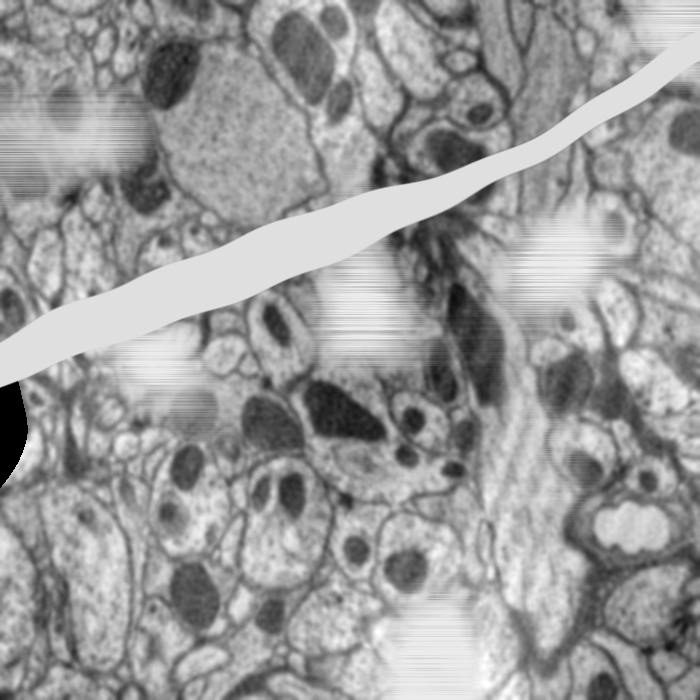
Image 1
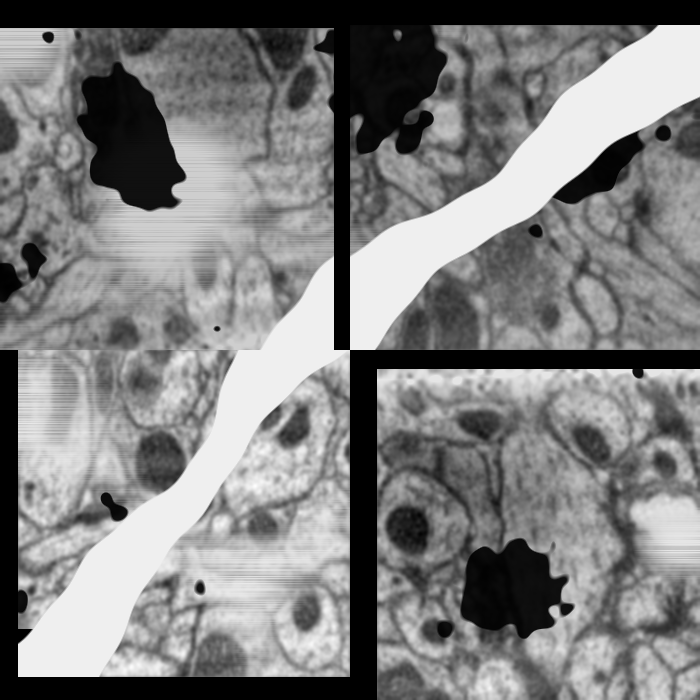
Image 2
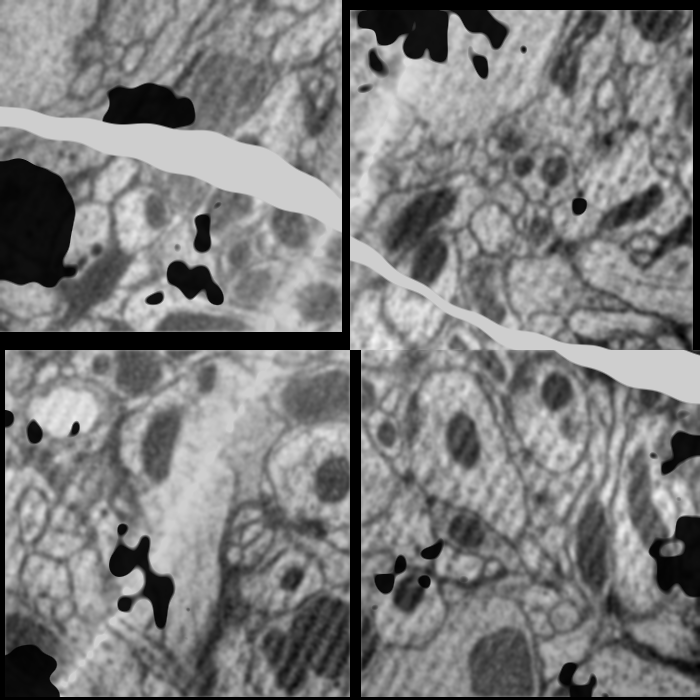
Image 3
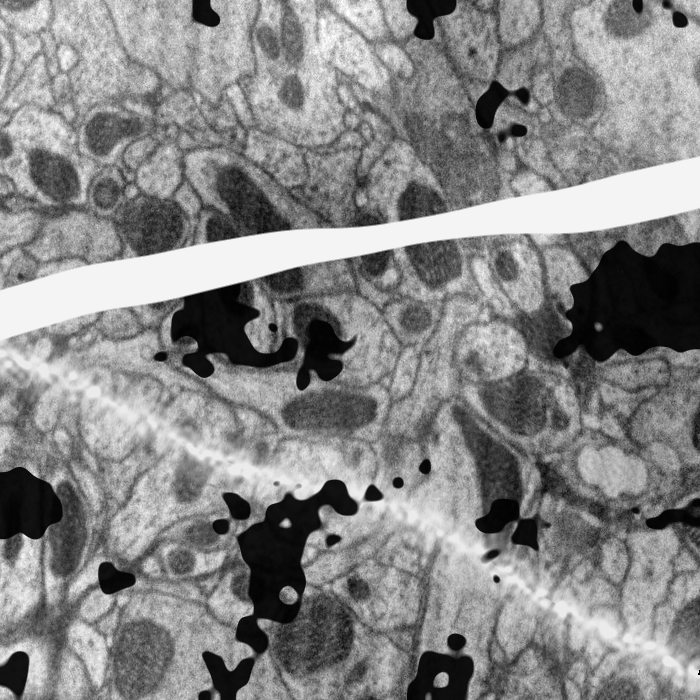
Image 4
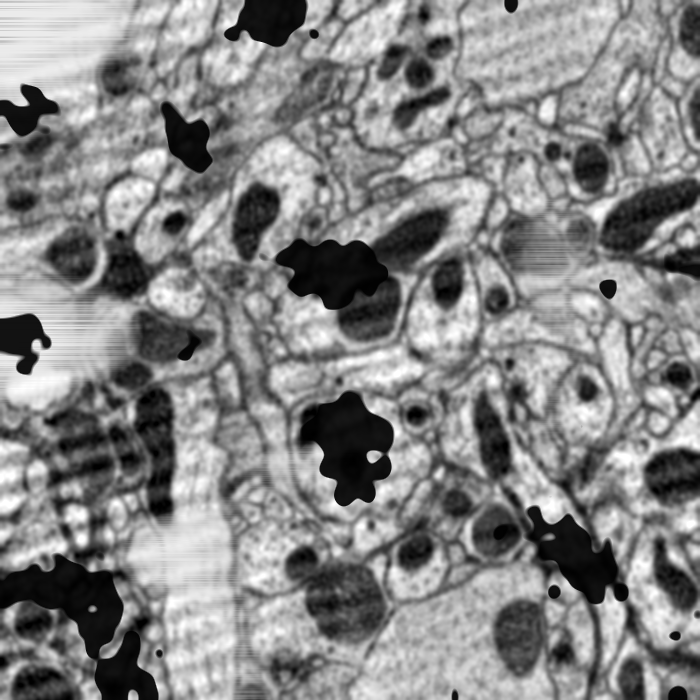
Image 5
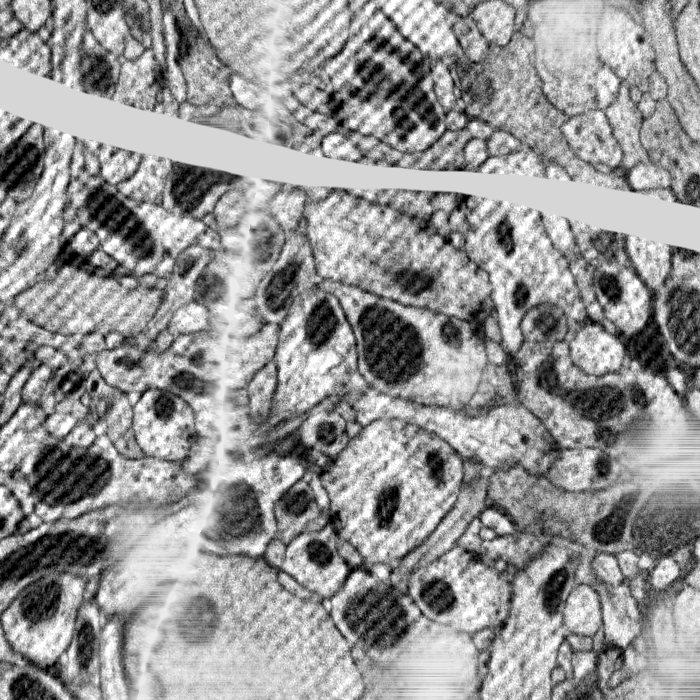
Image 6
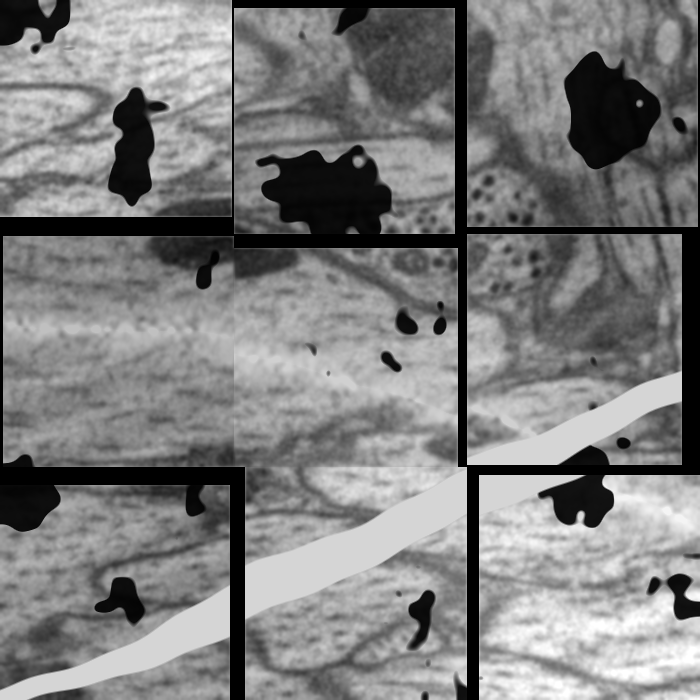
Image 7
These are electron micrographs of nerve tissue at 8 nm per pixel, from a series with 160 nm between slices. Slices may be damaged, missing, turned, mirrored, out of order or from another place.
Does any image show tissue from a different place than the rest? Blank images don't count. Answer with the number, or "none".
7

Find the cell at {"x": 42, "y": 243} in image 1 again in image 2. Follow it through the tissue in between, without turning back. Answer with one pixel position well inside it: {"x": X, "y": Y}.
{"x": 5, "y": 216}

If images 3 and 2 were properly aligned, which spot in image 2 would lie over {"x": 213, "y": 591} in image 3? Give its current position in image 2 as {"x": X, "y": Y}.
{"x": 525, "y": 660}

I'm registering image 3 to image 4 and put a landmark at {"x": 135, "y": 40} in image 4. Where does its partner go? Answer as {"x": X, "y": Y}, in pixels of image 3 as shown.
{"x": 527, "y": 71}

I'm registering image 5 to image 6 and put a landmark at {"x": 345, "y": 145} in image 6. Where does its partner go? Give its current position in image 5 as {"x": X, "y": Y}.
{"x": 443, "y": 159}

